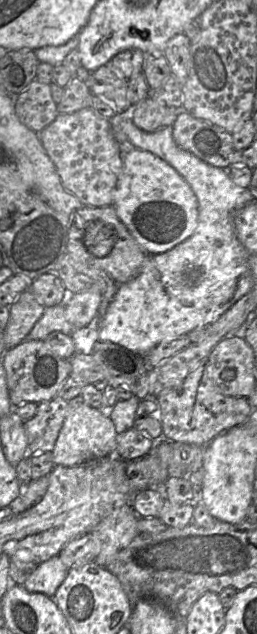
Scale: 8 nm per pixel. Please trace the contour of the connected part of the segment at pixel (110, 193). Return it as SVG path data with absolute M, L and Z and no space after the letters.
M90 107L59 114L39 133L40 141L54 163L63 187L75 195L83 206L111 206L123 166L123 149L116 140L110 121Z

